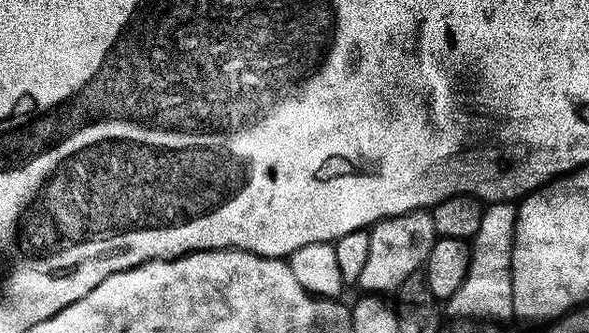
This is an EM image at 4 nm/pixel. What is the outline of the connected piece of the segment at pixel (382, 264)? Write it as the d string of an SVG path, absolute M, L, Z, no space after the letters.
M412 210L408 214L403 214L397 218L386 218L382 222L377 222L375 226L371 227L370 233L372 239L370 240L370 257L366 259L366 269L362 272L360 281L358 283L359 289L364 289L363 293L368 296L396 296L399 295L402 284L406 284L406 280L410 280L416 274L421 273L424 267L427 266L428 261L430 260L430 252L434 252L434 244L441 237L435 223L435 216L432 212L426 210Z

